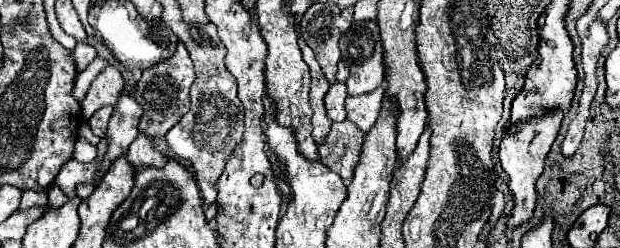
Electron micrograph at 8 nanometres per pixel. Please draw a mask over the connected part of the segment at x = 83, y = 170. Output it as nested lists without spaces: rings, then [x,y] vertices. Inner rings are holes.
[[[105,138],[99,142],[97,150],[99,150],[99,154],[97,154],[97,158],[95,158],[93,162],[81,164],[81,162],[77,162],[77,160],[71,158],[71,160],[61,168],[61,172],[59,172],[57,180],[55,180],[55,184],[57,184],[67,196],[73,196],[73,194],[75,194],[75,186],[77,186],[77,184],[81,184],[81,182],[93,182],[93,180],[95,180],[95,176],[97,176],[97,166],[99,166],[99,162],[103,160],[103,156],[105,156],[105,152],[107,152],[107,140],[105,140]]]

